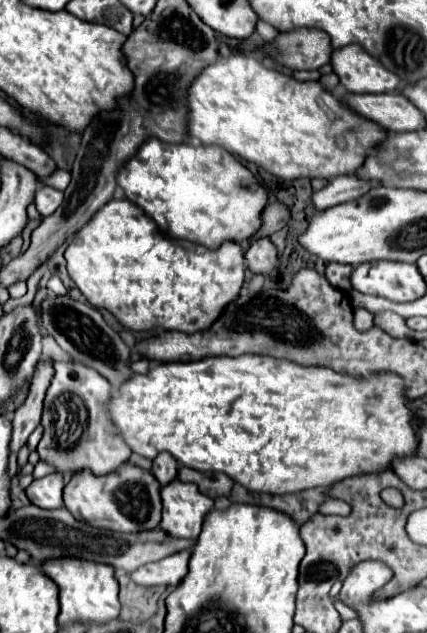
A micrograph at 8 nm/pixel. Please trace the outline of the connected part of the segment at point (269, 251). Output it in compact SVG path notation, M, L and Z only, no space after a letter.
M259 238L253 240L247 254L245 254L247 266L255 274L265 274L265 276L277 276L277 250L269 238Z

